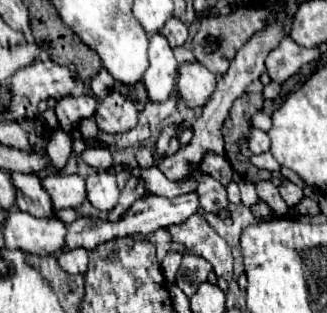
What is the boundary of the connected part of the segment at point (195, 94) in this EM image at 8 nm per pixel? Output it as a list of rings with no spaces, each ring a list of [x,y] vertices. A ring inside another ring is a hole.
[[[185,63],[179,67],[179,97],[185,101],[189,109],[205,107],[215,89],[215,75],[205,69],[201,63]]]

